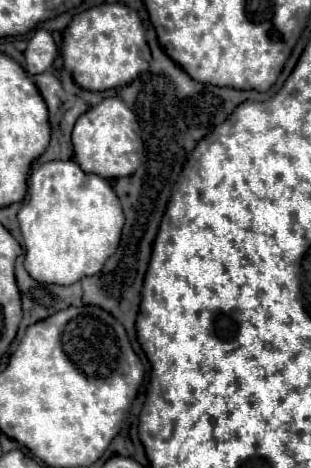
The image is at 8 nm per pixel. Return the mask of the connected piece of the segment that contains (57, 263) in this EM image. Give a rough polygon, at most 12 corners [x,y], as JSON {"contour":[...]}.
{"contour":[[73,160],[29,178],[25,270],[97,274],[125,224],[109,180]]}

